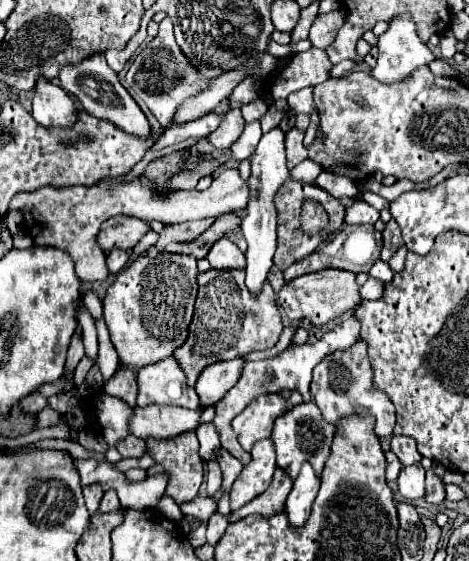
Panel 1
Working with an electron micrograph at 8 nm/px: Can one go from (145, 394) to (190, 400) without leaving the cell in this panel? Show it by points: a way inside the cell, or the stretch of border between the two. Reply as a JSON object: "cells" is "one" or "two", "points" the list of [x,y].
{"cells":"one","points":[[168,401]]}

